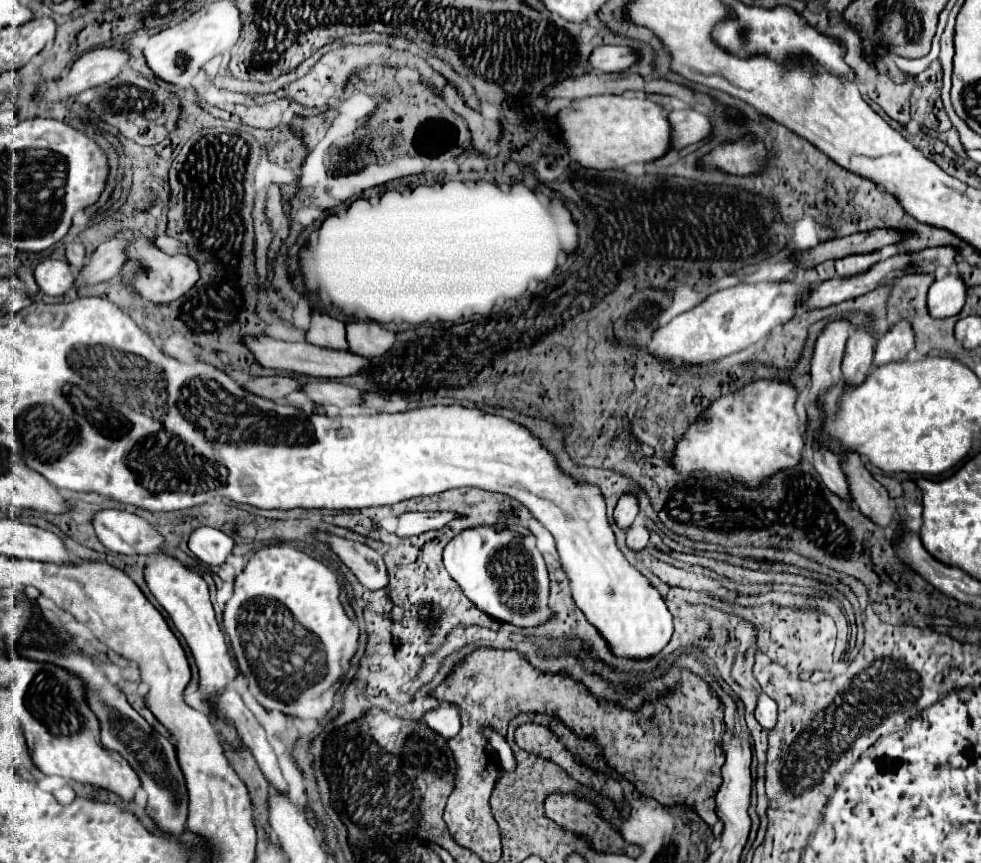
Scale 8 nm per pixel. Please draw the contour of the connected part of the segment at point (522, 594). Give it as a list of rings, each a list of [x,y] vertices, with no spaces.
[[[479,525],[473,529],[465,529],[453,537],[443,551],[445,569],[449,575],[457,581],[461,591],[471,599],[477,609],[491,615],[497,621],[505,621],[517,627],[535,627],[549,619],[549,607],[547,607],[547,595],[549,595],[549,577],[547,567],[543,561],[543,555],[535,547],[535,535],[521,527],[521,525]]]

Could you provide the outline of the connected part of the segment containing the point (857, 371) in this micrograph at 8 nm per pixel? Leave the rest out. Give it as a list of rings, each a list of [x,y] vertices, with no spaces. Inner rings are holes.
[[[857,329],[845,347],[845,357],[841,361],[841,373],[843,373],[843,383],[847,387],[857,387],[861,381],[865,381],[869,369],[873,363],[873,337]]]

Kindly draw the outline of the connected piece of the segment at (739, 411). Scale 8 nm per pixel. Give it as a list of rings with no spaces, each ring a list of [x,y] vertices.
[[[755,381],[737,393],[729,393],[717,399],[705,411],[705,423],[701,425],[701,429],[689,431],[677,443],[673,463],[677,465],[681,473],[703,469],[709,475],[719,477],[721,481],[737,479],[745,487],[757,487],[759,483],[767,481],[767,477],[771,477],[773,473],[793,467],[801,461],[805,439],[799,431],[799,415],[795,411],[795,401],[797,401],[797,389],[793,389],[787,383],[777,383],[777,381]]]

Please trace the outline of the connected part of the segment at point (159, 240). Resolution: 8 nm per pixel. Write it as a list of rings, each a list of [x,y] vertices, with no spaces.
[[[155,237],[157,247],[161,247],[165,253],[187,253],[187,247],[173,237]]]

